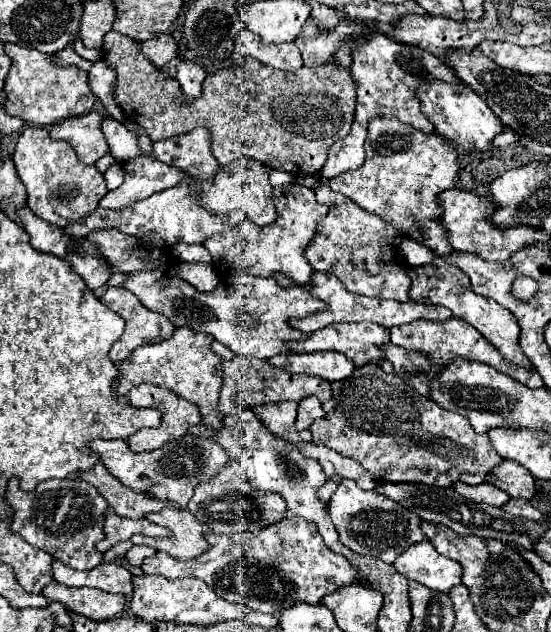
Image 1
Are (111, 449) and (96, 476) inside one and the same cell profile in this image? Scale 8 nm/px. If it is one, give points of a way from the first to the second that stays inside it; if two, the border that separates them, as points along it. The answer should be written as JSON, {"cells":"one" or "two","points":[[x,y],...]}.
{"cells":"two","points":[[99,461],[102,461],[106,470],[120,480],[124,486],[136,492],[147,494],[157,501],[172,504]]}

